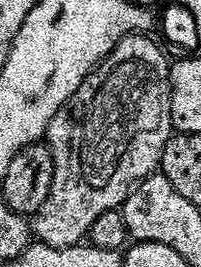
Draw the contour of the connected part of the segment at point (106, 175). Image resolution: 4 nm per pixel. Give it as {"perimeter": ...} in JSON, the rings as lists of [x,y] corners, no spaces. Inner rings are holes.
{"perimeter":[[[137,34],[122,38],[122,42],[118,42],[113,47],[108,59],[103,60],[103,62],[96,66],[96,69],[85,78],[84,84],[78,86],[75,94],[60,107],[58,114],[54,114],[54,118],[48,124],[46,133],[46,143],[54,158],[54,182],[50,182],[50,194],[46,198],[46,202],[42,202],[42,206],[30,220],[31,231],[39,243],[46,246],[54,246],[55,248],[72,248],[75,244],[81,243],[87,237],[88,231],[94,226],[94,218],[98,218],[98,214],[106,214],[107,212],[119,209],[123,205],[124,199],[128,197],[128,193],[140,181],[145,180],[147,176],[152,175],[153,172],[159,169],[162,150],[166,146],[166,142],[174,135],[172,119],[170,118],[169,67],[169,57],[164,57],[156,49],[155,42],[148,37],[148,34]]]}

